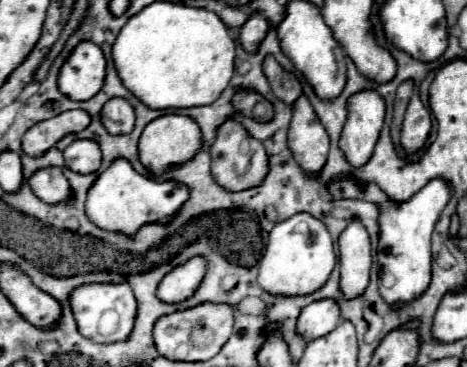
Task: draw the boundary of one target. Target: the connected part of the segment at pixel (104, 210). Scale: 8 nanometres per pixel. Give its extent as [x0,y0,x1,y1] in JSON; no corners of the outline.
[85,157,189,233]

